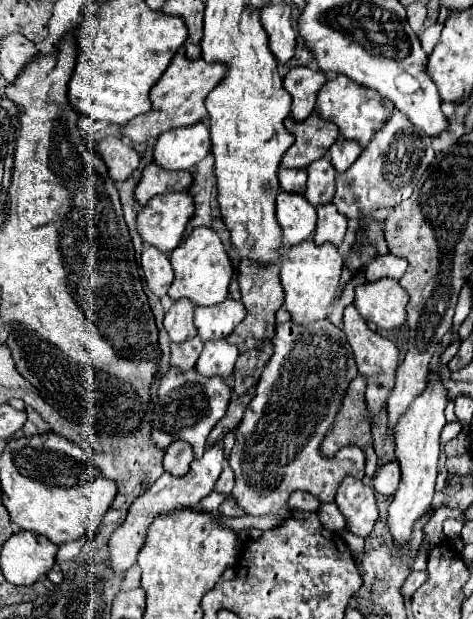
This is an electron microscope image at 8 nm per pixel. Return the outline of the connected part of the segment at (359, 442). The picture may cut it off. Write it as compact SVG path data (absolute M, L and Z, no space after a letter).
M358 375L350 387L346 389L346 395L342 399L342 407L334 419L332 429L326 433L322 441L322 455L334 457L334 453L344 445L356 445L366 453L366 473L372 479L376 473L376 453L372 443L372 427L368 423L366 415L366 403L362 403L362 395L366 391L366 379Z

